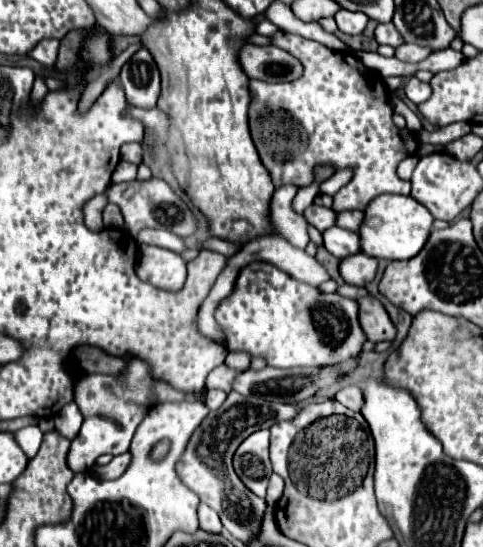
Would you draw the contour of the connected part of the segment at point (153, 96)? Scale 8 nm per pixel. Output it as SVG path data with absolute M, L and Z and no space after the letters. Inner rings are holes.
M139 48L131 60L125 62L119 74L127 102L143 108L155 106L159 98L159 70L147 48Z

